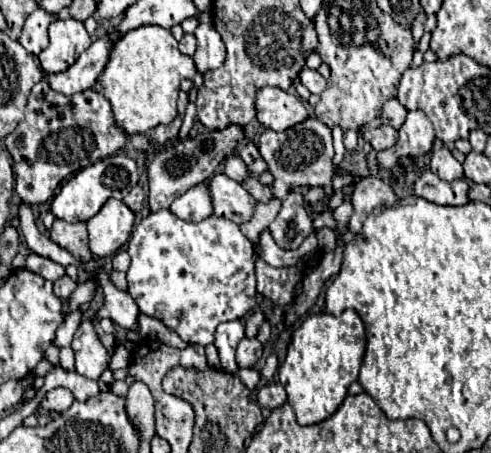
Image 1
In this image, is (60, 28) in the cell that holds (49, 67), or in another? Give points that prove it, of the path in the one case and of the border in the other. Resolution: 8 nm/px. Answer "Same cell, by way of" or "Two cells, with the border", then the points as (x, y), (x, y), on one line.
Same cell, by way of (57, 48)

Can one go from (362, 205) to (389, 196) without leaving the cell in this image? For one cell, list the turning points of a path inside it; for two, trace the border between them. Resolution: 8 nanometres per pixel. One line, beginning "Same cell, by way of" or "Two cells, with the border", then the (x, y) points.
Same cell, by way of (374, 194)

